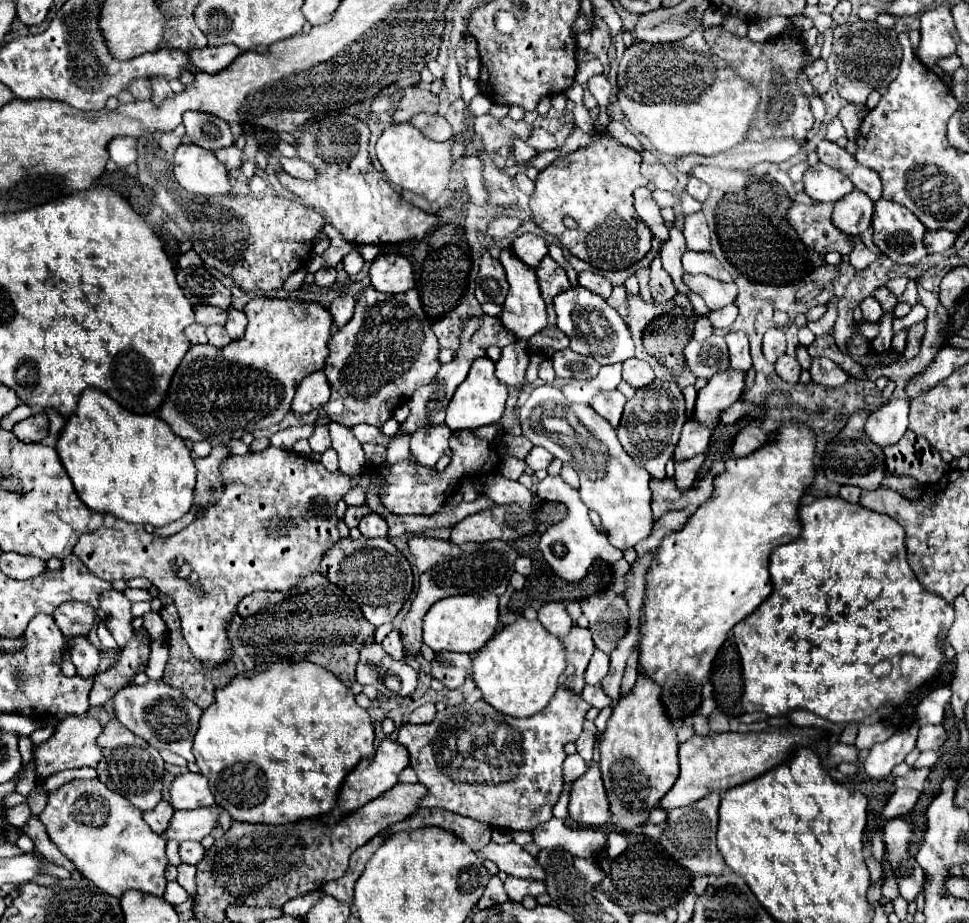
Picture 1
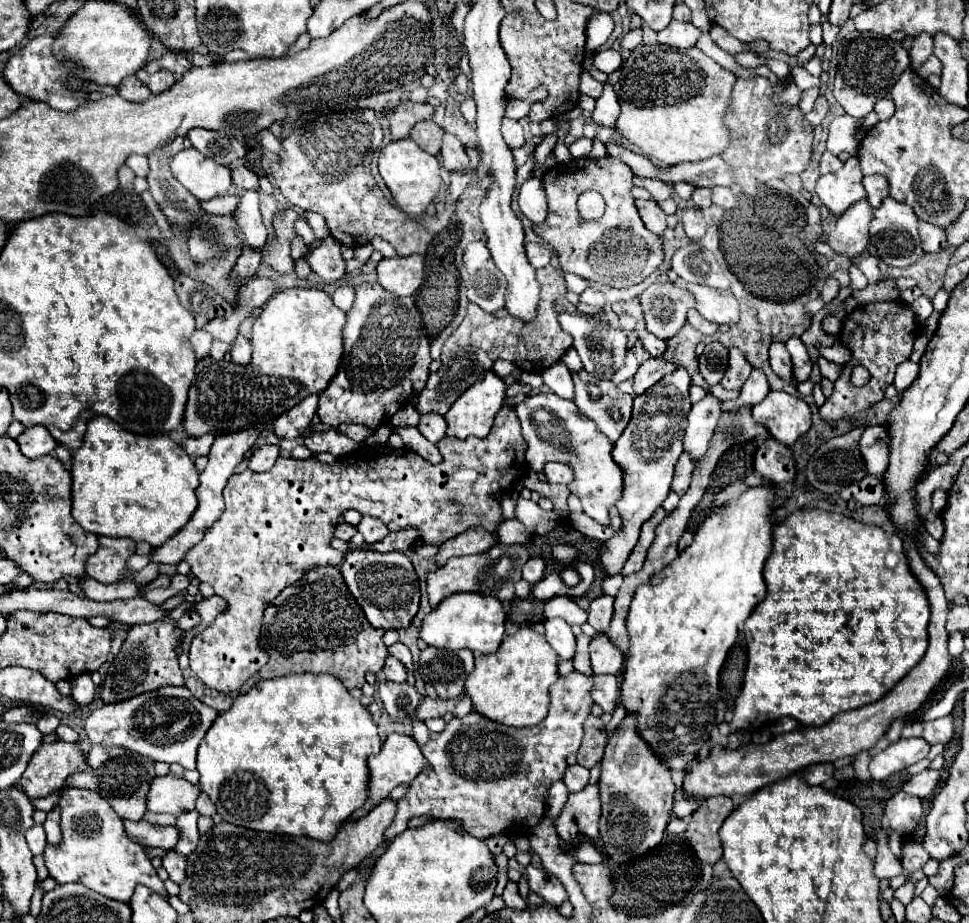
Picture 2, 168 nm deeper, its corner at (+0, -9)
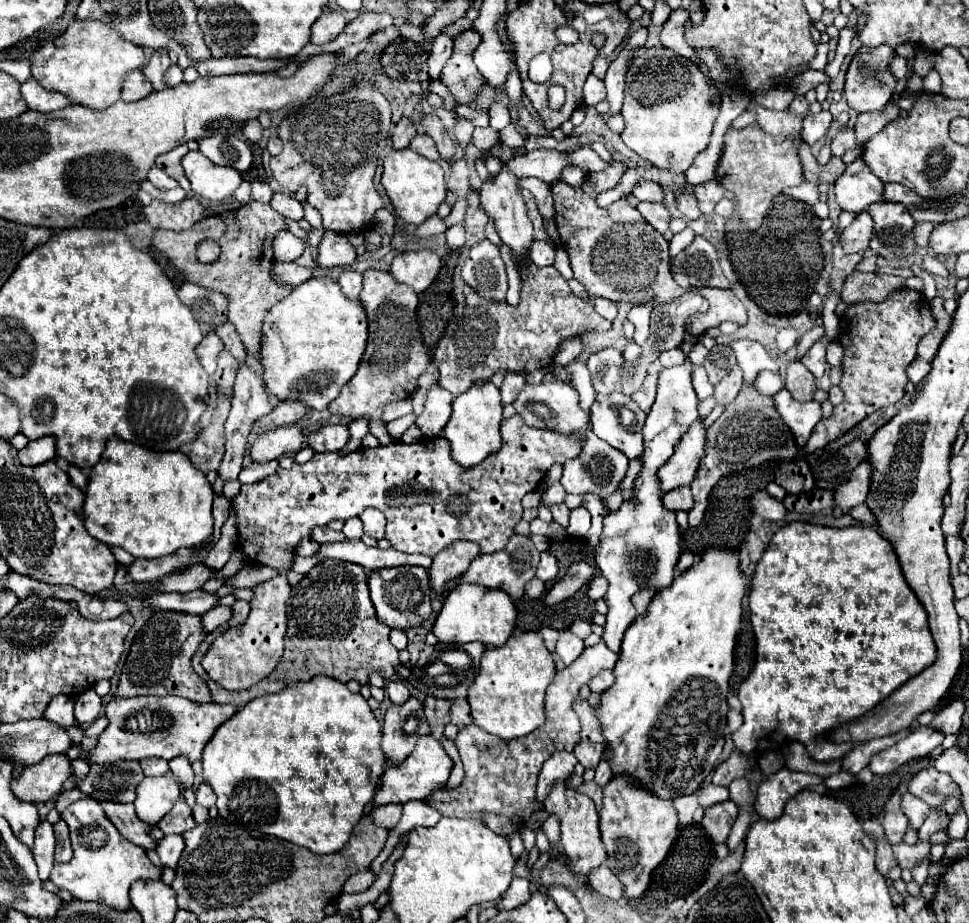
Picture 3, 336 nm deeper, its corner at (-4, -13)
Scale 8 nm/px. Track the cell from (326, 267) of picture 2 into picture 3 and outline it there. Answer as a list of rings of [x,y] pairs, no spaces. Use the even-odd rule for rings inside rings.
[[[325,232],[321,242],[319,242],[319,256],[317,264],[319,266],[351,266],[357,258],[355,246],[347,240],[345,234],[337,232]]]

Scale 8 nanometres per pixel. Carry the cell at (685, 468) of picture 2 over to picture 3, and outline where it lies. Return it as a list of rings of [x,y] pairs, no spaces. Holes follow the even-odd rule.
[[[683,486],[679,490],[673,490],[671,494],[665,494],[663,496],[663,506],[667,510],[671,510],[671,512],[679,512],[679,510],[689,512],[693,508],[693,498],[691,498],[689,486]]]

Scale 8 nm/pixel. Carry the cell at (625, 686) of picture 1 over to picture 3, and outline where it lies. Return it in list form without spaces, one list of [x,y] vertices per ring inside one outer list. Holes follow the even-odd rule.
[[[601,760],[599,766],[595,768],[595,784],[597,784],[599,788],[603,788],[609,780],[611,780],[611,768],[609,768],[607,760]]]

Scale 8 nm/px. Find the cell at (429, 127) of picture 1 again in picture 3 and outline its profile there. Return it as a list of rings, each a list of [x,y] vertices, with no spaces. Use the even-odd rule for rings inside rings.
[[[417,134],[417,136],[411,140],[409,148],[415,150],[415,152],[419,152],[419,154],[425,156],[425,158],[439,160],[439,152],[437,152],[437,148],[435,148],[435,142],[433,142],[433,138],[427,136],[427,134]]]

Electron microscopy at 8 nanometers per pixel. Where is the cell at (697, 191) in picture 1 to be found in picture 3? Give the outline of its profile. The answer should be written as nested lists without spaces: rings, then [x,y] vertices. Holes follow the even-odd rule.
[[[711,180],[711,182],[705,182],[705,184],[695,186],[695,188],[693,188],[693,194],[695,194],[697,202],[699,202],[701,212],[703,212],[703,214],[709,214],[709,212],[713,212],[715,204],[723,198],[725,188],[723,188],[719,182]]]

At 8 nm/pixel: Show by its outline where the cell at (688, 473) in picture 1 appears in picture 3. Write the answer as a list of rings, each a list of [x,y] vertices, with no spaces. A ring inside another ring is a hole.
[[[743,384],[739,396],[731,404],[727,404],[723,414],[713,422],[713,426],[707,428],[705,456],[699,464],[695,480],[691,482],[691,494],[695,500],[695,506],[689,512],[689,524],[693,528],[701,524],[703,514],[707,510],[707,496],[721,476],[753,468],[769,460],[777,460],[777,462],[793,460],[797,454],[799,454],[799,448],[795,444],[795,436],[787,428],[787,424],[779,418],[773,396],[759,394],[755,384]],[[743,454],[747,456],[747,461],[743,462],[745,460]],[[739,462],[743,463],[739,464]]]

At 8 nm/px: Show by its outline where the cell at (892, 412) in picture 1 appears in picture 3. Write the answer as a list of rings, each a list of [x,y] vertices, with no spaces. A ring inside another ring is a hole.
[[[861,462],[861,464],[851,472],[847,484],[839,484],[839,486],[835,488],[833,500],[835,500],[835,506],[837,506],[839,510],[843,510],[843,514],[847,514],[853,506],[865,502],[869,478],[871,478],[871,464],[869,464],[869,462]]]

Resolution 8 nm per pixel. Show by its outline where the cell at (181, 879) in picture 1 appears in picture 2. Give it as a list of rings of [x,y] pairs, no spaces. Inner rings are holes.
[[[169,850],[165,856],[163,856],[163,868],[169,872],[169,878],[175,882],[175,884],[181,884],[185,878],[187,878],[187,862],[185,858],[179,858],[179,854],[175,854],[173,850]]]

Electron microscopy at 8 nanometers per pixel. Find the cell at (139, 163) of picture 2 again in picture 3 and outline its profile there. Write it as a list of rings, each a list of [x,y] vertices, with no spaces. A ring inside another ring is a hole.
[[[153,168],[151,172],[149,172],[149,182],[155,186],[155,188],[177,188],[179,184],[177,184],[177,180],[173,180],[171,176],[167,176],[161,168]]]

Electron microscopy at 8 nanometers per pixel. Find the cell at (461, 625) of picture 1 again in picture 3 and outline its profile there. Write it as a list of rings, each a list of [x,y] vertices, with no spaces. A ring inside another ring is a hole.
[[[459,584],[451,594],[445,596],[443,608],[435,620],[433,634],[441,642],[483,642],[487,648],[503,646],[503,642],[511,636],[513,626],[517,618],[517,608],[511,600],[511,596],[503,590],[485,588],[479,584]]]

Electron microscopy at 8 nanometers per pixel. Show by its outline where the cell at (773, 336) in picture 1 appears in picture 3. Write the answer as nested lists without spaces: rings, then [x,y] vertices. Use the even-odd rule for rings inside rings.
[[[793,362],[787,368],[787,380],[785,380],[785,388],[791,392],[791,396],[799,402],[809,402],[813,400],[813,394],[817,390],[815,386],[815,376],[801,364],[801,362]]]

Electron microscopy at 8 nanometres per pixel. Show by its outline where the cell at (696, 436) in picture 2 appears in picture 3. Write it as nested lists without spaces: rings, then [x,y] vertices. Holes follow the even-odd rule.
[[[697,420],[675,446],[675,454],[657,472],[661,494],[691,484],[691,480],[695,478],[695,470],[699,468],[699,462],[703,458],[703,446],[705,428],[701,426],[701,420]]]

